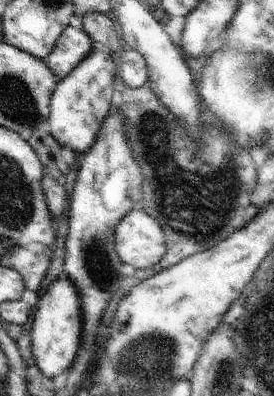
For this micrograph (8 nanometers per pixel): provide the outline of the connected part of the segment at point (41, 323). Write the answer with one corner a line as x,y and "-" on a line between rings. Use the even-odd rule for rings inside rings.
59,277
39,298
33,310
32,354
38,369
49,379
57,377
77,357
83,339
83,313
77,289
69,277

